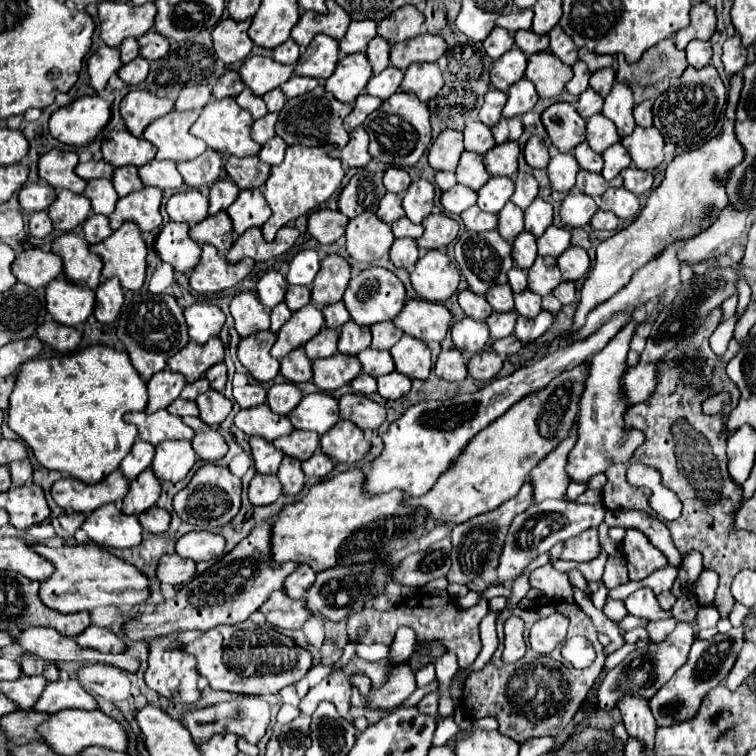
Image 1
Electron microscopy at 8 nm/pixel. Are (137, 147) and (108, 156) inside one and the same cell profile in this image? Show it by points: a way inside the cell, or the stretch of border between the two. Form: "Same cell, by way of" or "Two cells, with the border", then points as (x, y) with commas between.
Same cell, by way of (123, 157)

